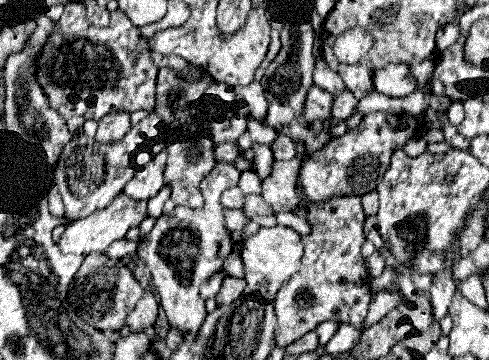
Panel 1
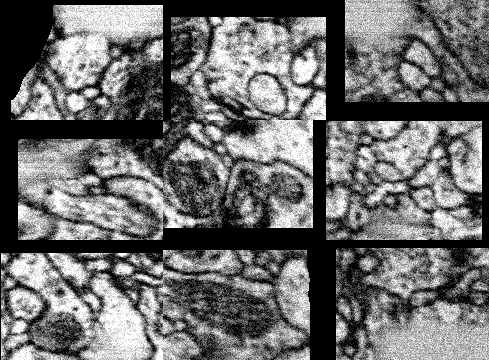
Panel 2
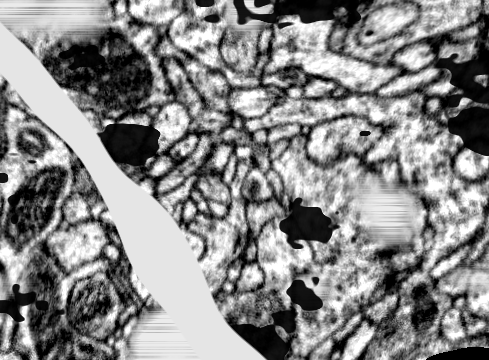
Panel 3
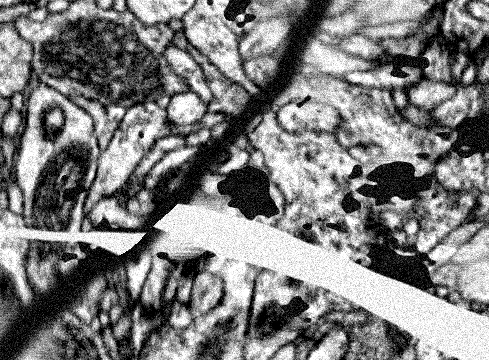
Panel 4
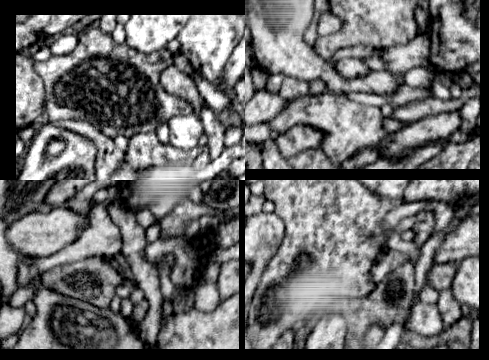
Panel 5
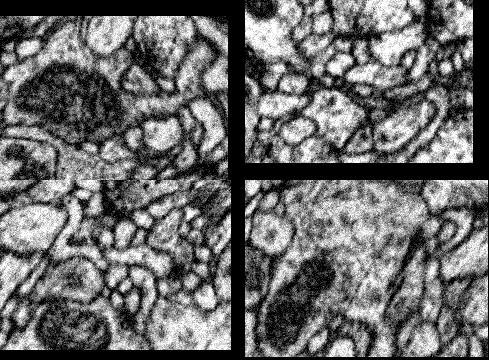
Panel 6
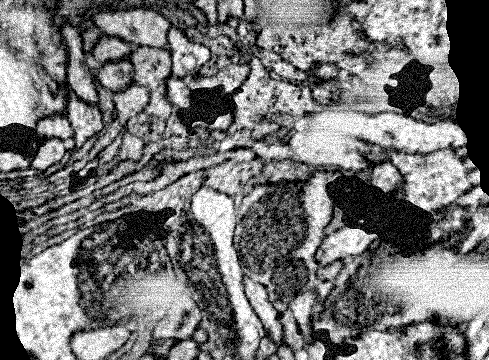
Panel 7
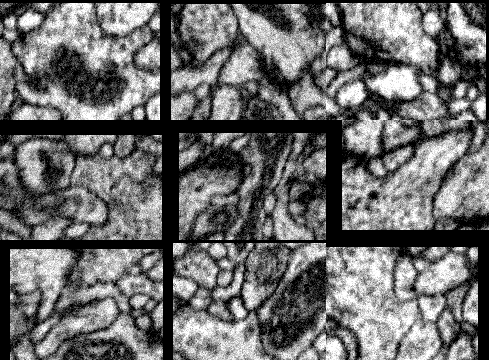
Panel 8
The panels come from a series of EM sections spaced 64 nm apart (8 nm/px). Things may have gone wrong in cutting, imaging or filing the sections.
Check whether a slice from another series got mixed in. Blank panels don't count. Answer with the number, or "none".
7

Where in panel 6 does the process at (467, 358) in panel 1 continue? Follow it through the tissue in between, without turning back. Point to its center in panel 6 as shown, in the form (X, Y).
(448, 330)

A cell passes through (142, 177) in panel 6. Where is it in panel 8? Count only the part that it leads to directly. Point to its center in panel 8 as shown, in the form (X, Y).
(189, 158)

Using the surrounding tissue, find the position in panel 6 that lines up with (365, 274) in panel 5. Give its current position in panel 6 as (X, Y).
(374, 292)

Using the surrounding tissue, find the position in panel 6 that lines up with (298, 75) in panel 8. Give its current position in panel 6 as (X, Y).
(267, 48)

